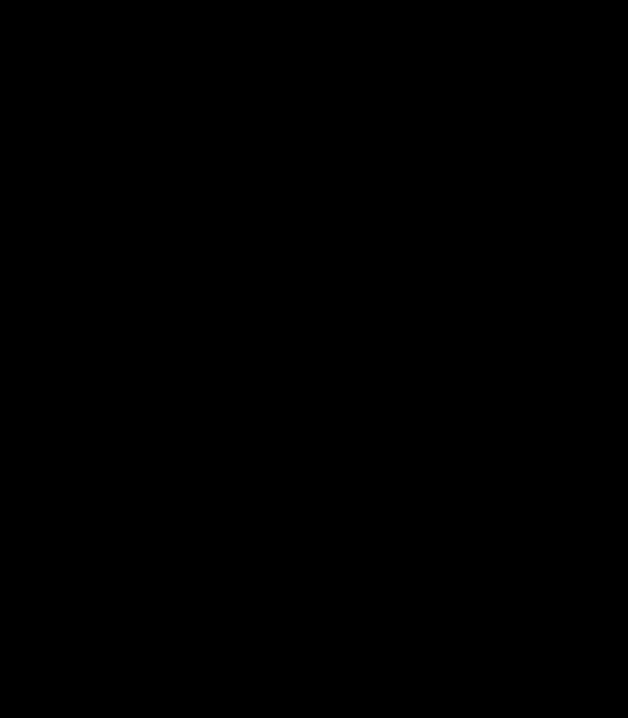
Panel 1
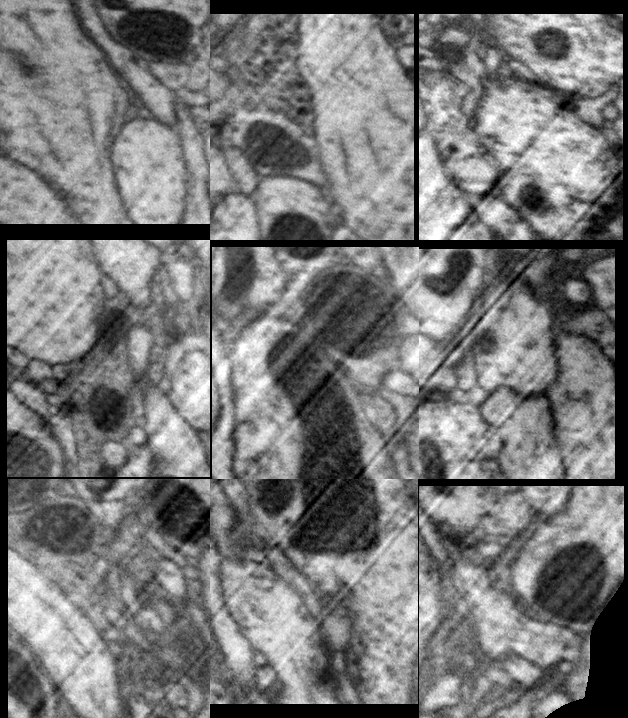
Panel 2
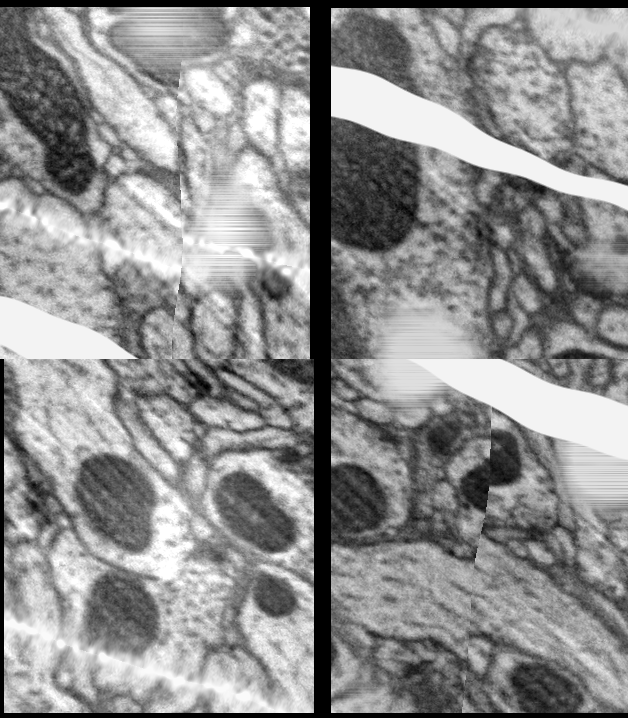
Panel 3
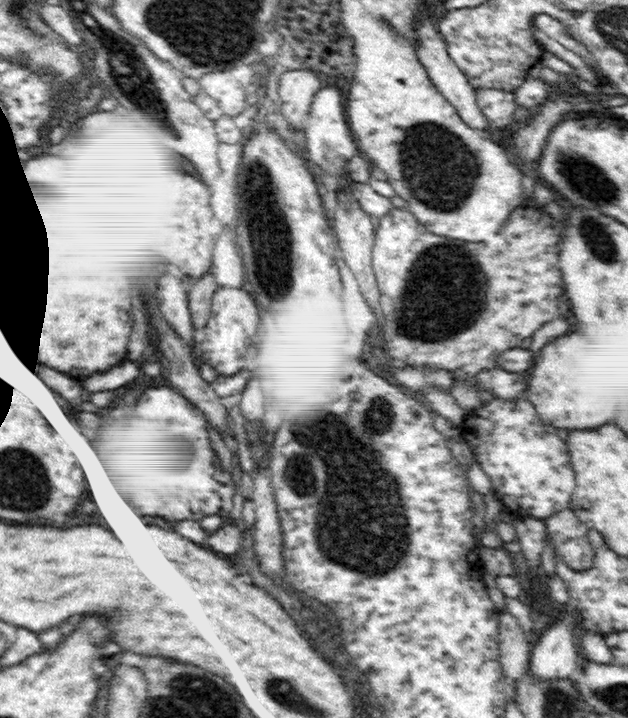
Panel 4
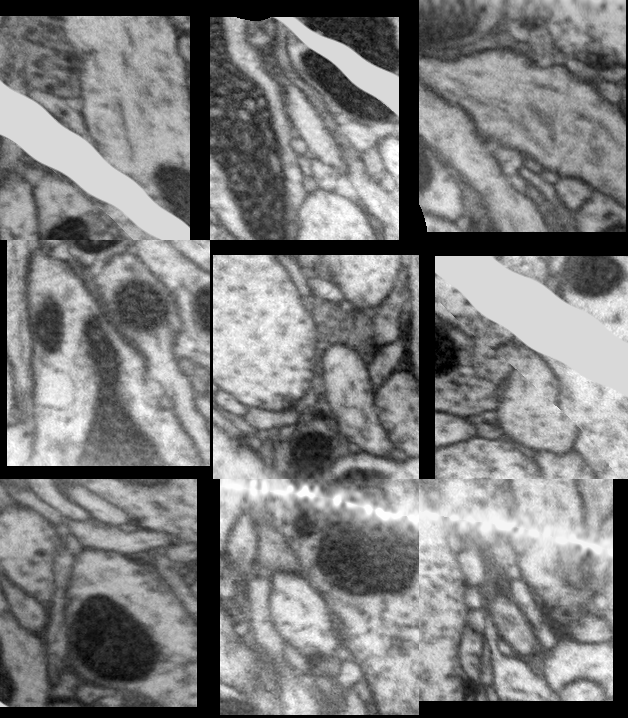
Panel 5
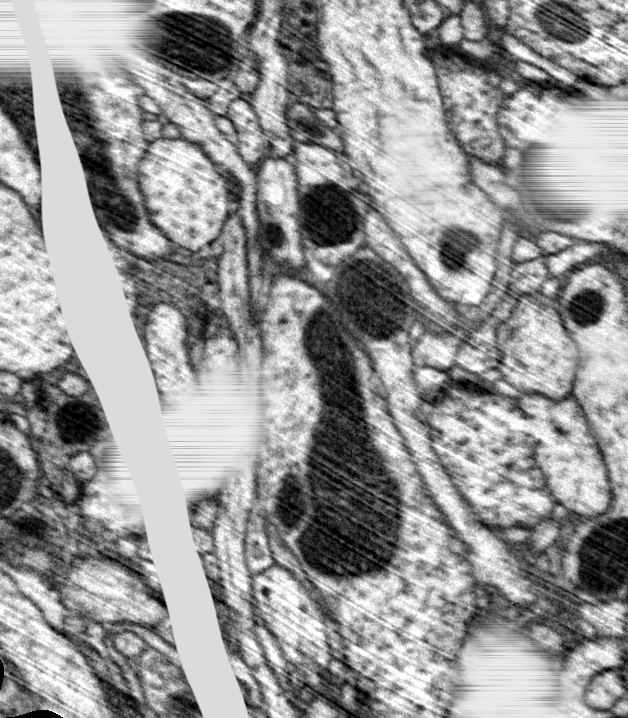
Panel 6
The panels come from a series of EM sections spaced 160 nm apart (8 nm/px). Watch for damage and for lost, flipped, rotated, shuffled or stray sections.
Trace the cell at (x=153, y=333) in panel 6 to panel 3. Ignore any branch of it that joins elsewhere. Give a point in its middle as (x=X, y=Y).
(x=165, y=341)

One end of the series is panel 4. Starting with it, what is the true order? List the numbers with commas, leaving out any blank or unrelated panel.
4, 3, 5, 6, 2

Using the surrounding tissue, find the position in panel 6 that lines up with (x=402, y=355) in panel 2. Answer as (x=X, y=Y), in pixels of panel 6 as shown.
(x=414, y=344)

